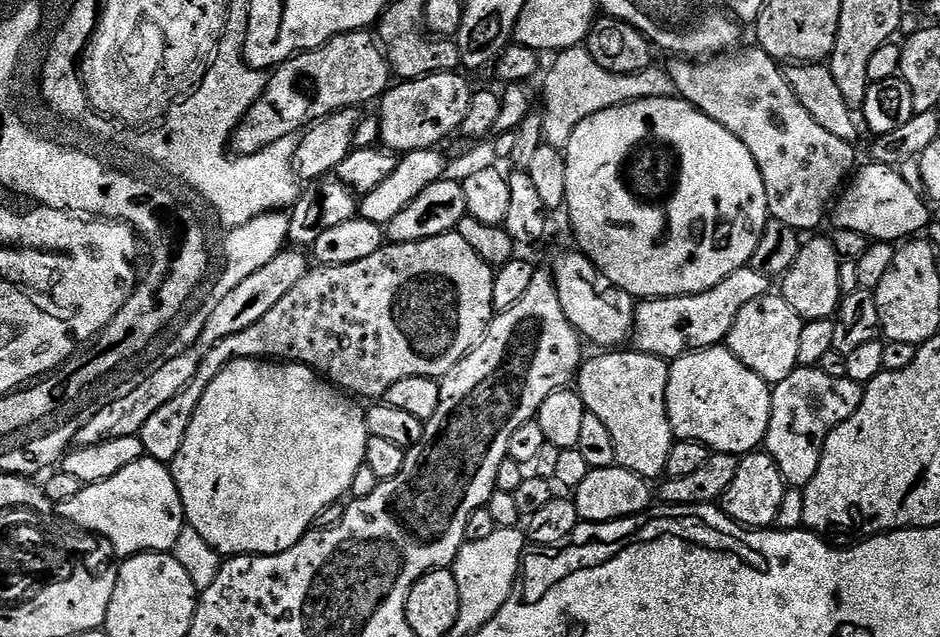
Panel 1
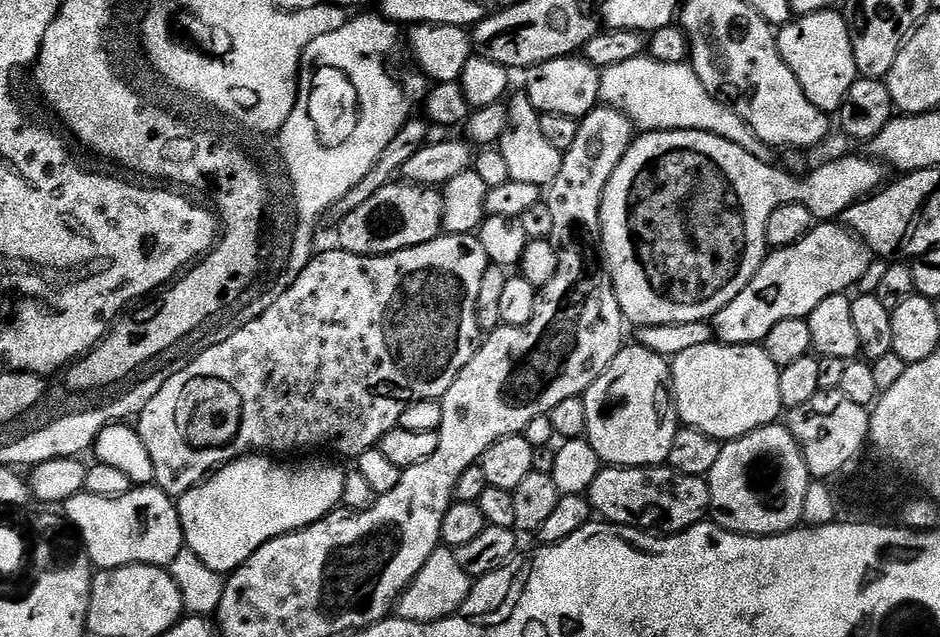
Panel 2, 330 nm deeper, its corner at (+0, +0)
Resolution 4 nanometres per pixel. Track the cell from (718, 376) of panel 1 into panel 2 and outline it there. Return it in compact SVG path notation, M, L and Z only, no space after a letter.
M713 342L694 346L694 350L682 350L682 354L671 357L670 367L670 387L676 402L676 414L687 427L710 434L715 440L727 442L750 434L767 424L777 423L781 419L782 405L778 394L780 369L760 344Z

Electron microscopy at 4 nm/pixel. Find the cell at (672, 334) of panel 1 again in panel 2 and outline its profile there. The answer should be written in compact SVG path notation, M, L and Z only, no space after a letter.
M836 222L817 223L812 231L807 232L796 244L769 251L765 255L758 274L750 278L746 290L742 290L742 294L738 294L734 302L722 306L722 310L718 310L718 314L712 316L712 335L722 344L760 344L766 338L766 334L770 334L770 330L778 326L778 322L786 322L786 318L803 320L821 302L826 302L826 298L855 289L873 259L873 252L847 228Z

